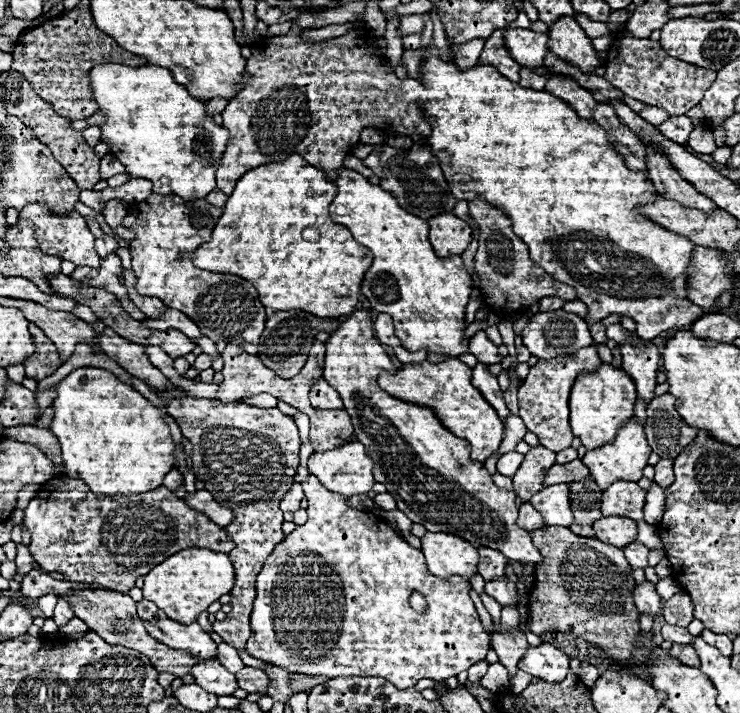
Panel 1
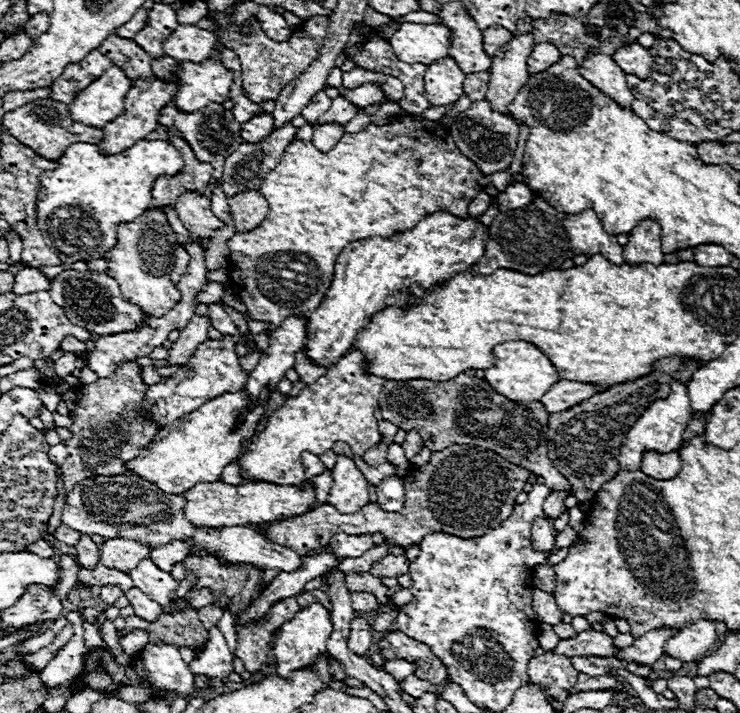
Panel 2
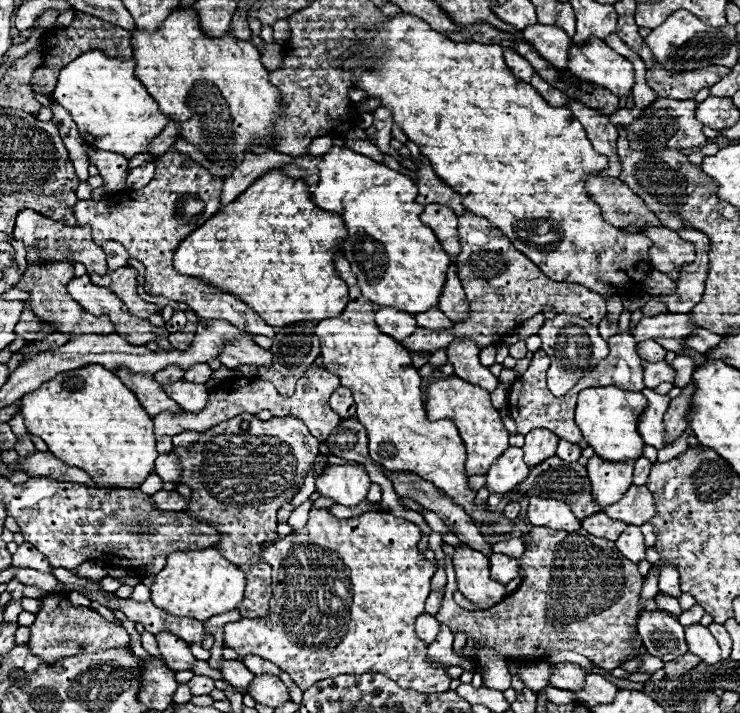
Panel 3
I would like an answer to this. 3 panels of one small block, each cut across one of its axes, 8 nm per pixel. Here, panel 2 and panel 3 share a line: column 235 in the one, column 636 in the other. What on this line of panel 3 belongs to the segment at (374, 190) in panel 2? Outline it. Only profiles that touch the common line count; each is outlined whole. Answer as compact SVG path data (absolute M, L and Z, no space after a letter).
M400 12L396 16L386 16L386 20L378 28L374 28L374 34L370 34L368 28L356 28L354 34L356 34L356 44L354 44L356 52L350 58L346 58L344 64L342 64L344 70L352 72L354 88L364 90L370 98L378 98L380 106L384 106L392 112L394 124L398 124L404 130L404 134L408 136L408 140L414 142L420 148L420 152L430 160L438 178L446 186L450 186L454 192L462 194L462 204L470 212L474 212L476 216L488 218L488 222L492 222L496 228L500 228L504 232L504 236L508 236L508 240L514 244L516 250L520 250L524 256L528 256L552 280L582 284L582 286L592 288L594 292L602 294L606 300L616 294L616 288L622 288L626 284L628 284L628 288L624 288L624 292L630 292L632 282L634 282L634 290L638 290L638 286L644 282L644 274L650 270L648 248L652 246L652 240L648 240L644 234L626 234L620 228L604 222L600 208L588 198L588 194L584 190L584 178L590 172L598 174L600 170L604 170L608 166L608 158L594 152L590 140L586 138L586 132L584 132L582 124L574 118L570 108L566 108L566 106L554 108L548 102L544 102L542 96L530 84L520 84L512 76L512 72L508 70L508 66L502 58L502 48L498 44L448 40L444 34L432 30L424 20L420 20L416 16L410 16L410 14L404 14L404 12Z

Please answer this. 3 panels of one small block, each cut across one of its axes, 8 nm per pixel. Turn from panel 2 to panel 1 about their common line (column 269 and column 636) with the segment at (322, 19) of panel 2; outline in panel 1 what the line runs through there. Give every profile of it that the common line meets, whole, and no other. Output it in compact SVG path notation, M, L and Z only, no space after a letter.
M625 26L609 49L605 70L604 78L614 88L638 102L664 108L670 116L680 116L694 108L702 100L712 80L716 80L716 72L672 60L672 56L668 56L658 42L652 42L648 38L632 38L628 31L625 32Z

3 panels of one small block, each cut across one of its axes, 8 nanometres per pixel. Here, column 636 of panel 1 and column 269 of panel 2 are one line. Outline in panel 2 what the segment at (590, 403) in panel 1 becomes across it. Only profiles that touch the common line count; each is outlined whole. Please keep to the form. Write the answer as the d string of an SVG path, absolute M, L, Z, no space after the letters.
M242 390L216 396L216 400L208 400L208 404L202 404L196 412L190 412L188 416L182 416L180 420L174 420L172 424L160 428L160 432L152 438L152 444L148 444L148 448L144 448L134 460L128 460L128 464L124 466L132 474L156 484L166 494L182 494L200 482L216 482L220 480L224 466L238 458L242 440L252 436L256 422L264 414L268 398L270 394L264 392L262 404L246 416L246 422L242 426L236 428L240 410L248 406L248 396Z

